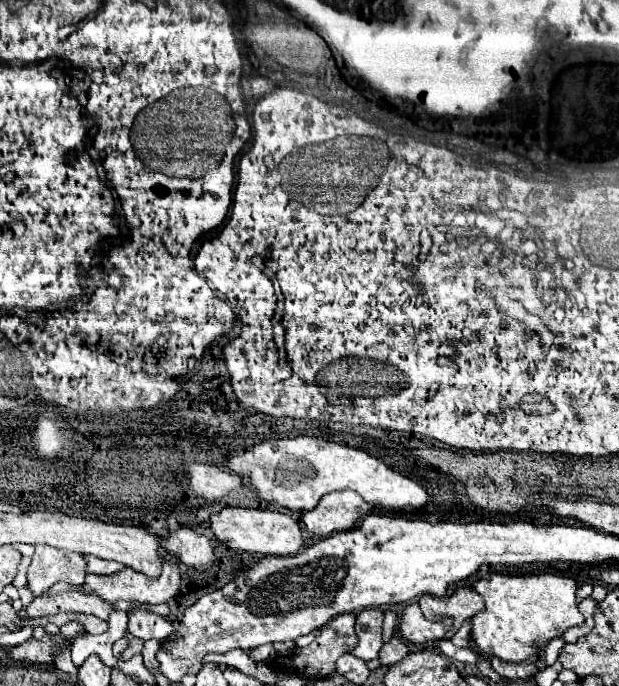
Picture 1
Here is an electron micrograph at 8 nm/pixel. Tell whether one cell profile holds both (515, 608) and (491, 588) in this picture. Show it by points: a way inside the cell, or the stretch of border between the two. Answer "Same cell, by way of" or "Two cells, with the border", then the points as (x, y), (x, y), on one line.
Same cell, by way of (497, 607), (491, 593)

